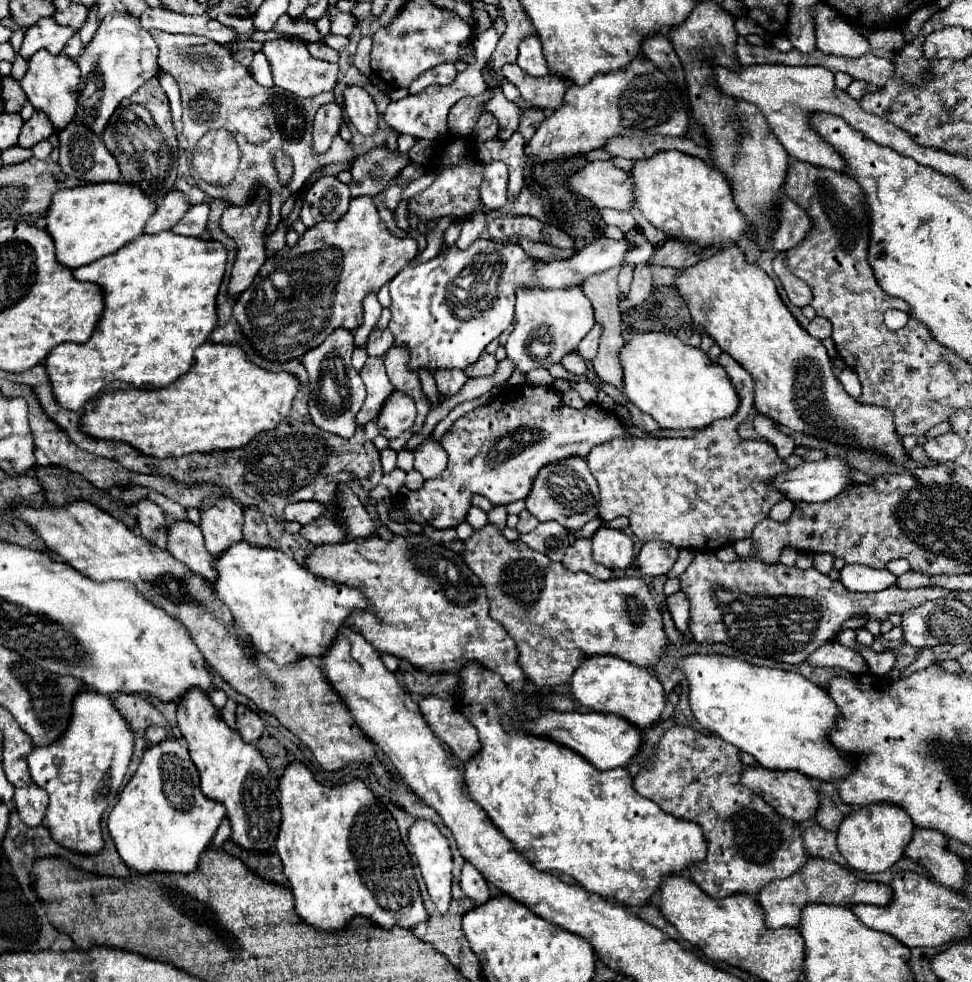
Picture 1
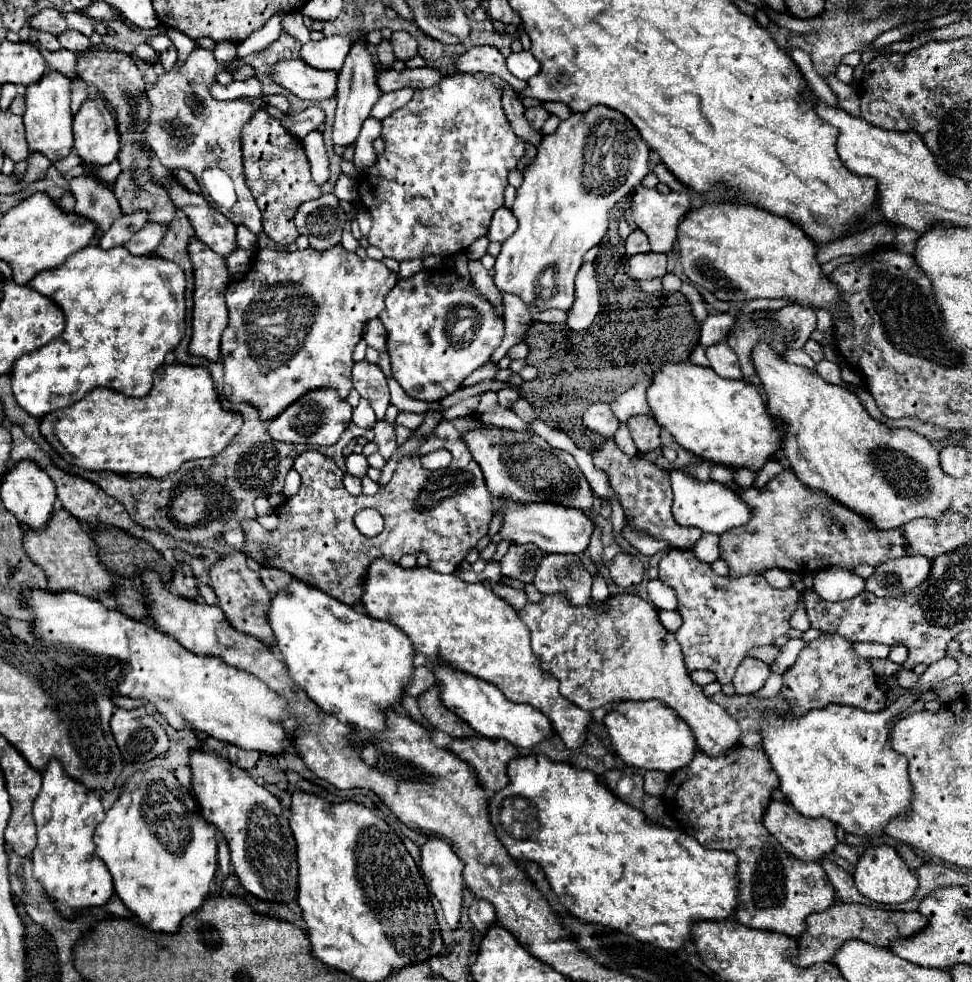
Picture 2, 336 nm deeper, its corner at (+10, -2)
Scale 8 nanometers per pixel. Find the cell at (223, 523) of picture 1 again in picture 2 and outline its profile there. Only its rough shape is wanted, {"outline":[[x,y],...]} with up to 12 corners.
{"outline":[[242,551],[210,569],[210,587],[236,631],[274,649],[270,593]]}

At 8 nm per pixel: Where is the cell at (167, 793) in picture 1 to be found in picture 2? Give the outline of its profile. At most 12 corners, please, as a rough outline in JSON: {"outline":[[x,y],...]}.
{"outline":[[166,769],[130,777],[94,857],[150,931],[210,895],[216,827]]}

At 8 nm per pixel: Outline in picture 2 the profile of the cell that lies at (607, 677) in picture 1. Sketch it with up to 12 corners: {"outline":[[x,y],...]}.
{"outline":[[618,703],[606,715],[630,767],[684,769],[692,729],[662,703]]}

